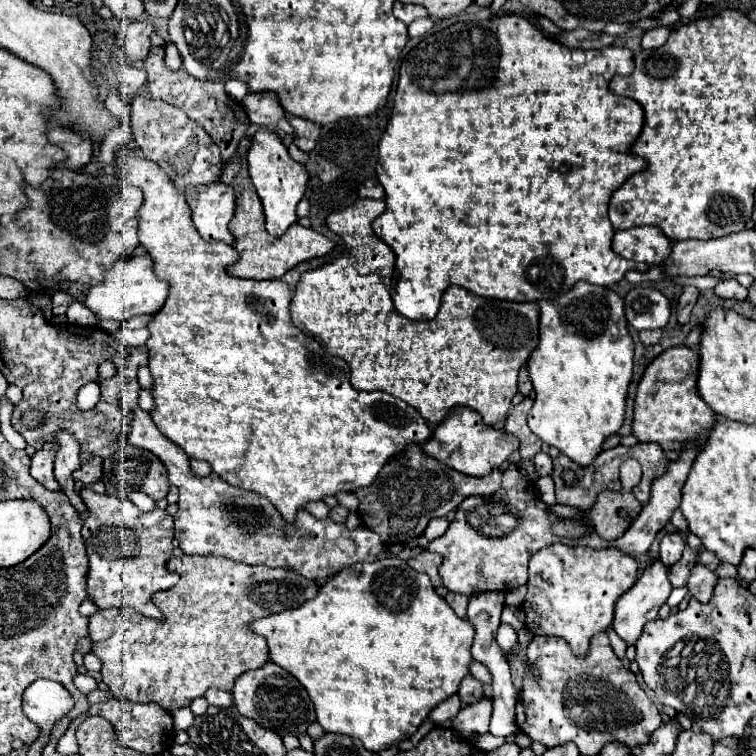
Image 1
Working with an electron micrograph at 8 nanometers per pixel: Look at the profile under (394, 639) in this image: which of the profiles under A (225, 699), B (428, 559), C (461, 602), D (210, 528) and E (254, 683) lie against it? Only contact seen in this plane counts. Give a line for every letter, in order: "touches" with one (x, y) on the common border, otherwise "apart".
A: apart
B: touches (422, 572)
C: touches (452, 609)
D: touches (351, 566)
E: touches (299, 683)

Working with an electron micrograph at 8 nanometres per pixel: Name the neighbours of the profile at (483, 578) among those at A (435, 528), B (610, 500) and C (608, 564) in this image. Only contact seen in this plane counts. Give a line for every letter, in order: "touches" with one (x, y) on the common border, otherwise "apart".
A: touches (441, 535)
B: touches (596, 531)
C: touches (567, 545)

